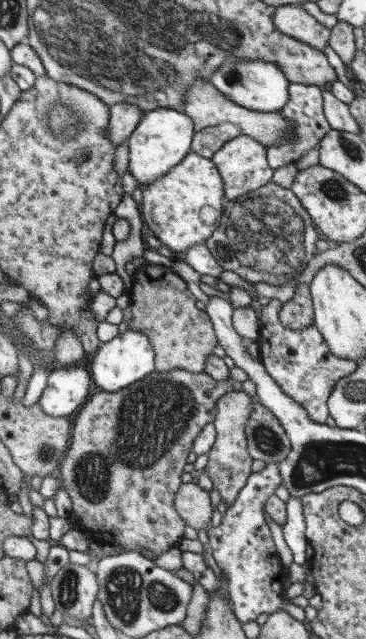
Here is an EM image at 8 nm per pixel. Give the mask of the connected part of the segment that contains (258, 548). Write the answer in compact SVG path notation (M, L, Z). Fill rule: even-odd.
M267 462L263 471L253 472L237 498L228 506L221 524L206 529L209 546L213 549L213 558L228 580L228 596L232 610L241 623L253 621L259 614L270 615L283 609L293 618L309 622L303 607L296 607L283 597L288 571L275 551L275 543L263 515L267 499L274 494L277 486L282 484L278 464L279 462Z

